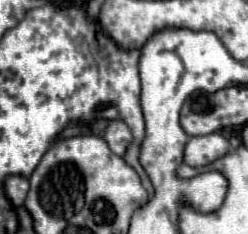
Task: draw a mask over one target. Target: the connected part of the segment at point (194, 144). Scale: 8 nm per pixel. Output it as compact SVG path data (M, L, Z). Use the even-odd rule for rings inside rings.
M221 133L191 137L185 147L185 163L191 167L205 167L229 153L229 141Z

